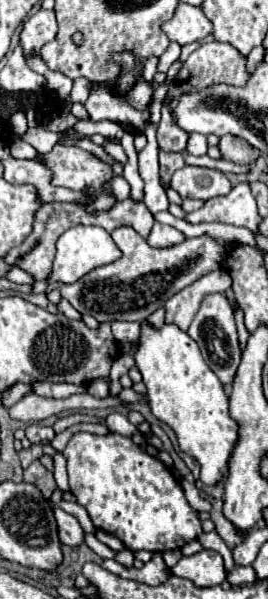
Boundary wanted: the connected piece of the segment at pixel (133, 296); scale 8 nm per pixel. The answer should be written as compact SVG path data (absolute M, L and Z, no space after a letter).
M120 227L112 231L112 239L122 251L122 257L110 265L92 269L80 281L72 285L60 285L62 297L80 313L88 313L100 323L104 321L144 321L156 309L160 309L172 295L188 287L202 275L220 269L226 257L224 245L218 245L210 237L186 239L180 245L168 249L154 249L132 227Z

